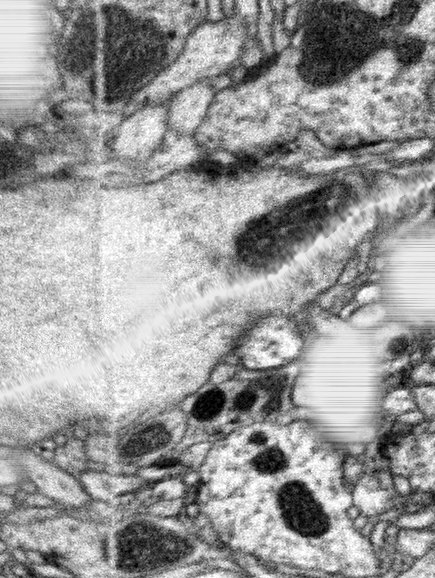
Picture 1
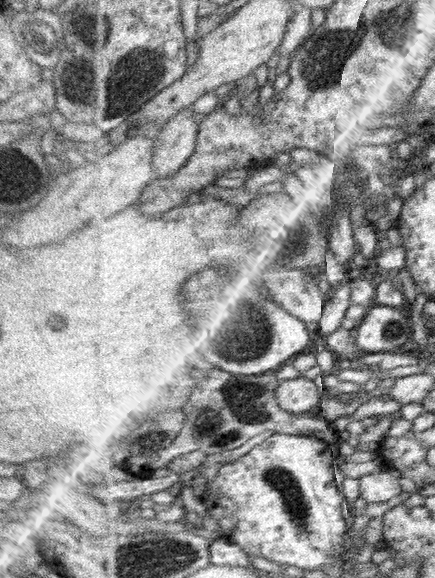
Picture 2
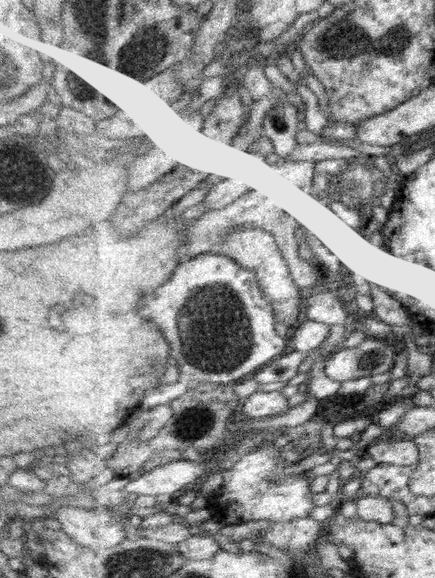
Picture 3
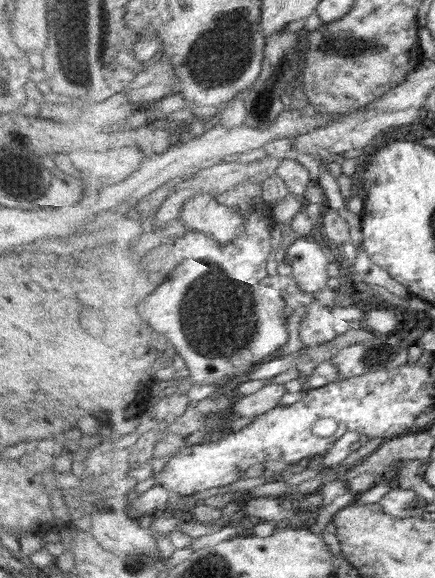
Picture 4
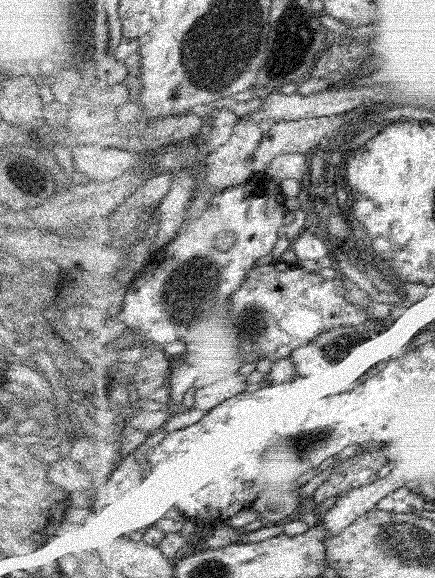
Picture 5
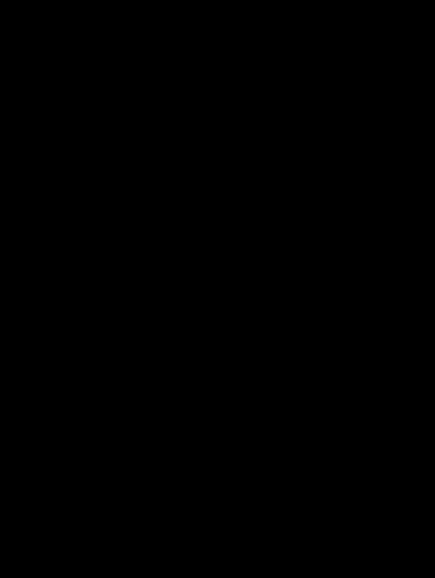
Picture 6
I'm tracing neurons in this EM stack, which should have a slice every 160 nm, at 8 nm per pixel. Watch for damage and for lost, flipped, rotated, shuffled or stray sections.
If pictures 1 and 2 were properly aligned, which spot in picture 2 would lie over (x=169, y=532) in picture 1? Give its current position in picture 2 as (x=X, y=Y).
(x=167, y=541)

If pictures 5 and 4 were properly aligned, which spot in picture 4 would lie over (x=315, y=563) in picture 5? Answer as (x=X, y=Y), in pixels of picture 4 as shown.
(x=323, y=558)

